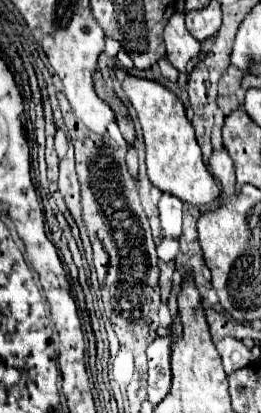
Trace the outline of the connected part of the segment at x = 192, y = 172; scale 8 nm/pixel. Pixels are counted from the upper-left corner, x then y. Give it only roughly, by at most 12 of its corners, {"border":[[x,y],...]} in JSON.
{"border":[[128,74],[150,182],[212,204],[208,172],[182,100]]}

